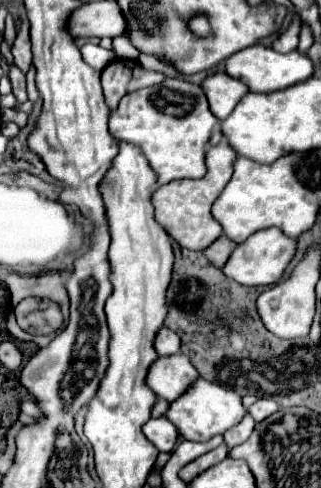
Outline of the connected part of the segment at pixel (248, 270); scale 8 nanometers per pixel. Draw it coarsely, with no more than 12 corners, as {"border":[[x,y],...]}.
{"border":[[271,227],[233,251],[223,273],[243,285],[275,285],[297,241]]}

